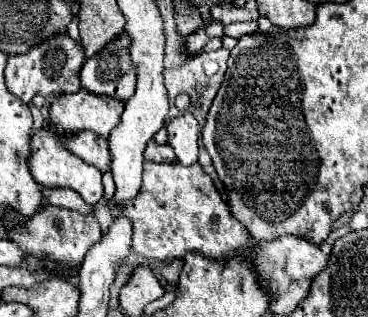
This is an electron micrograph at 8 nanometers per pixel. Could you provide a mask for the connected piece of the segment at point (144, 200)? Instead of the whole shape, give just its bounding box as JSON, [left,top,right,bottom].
[113,161,253,259]

